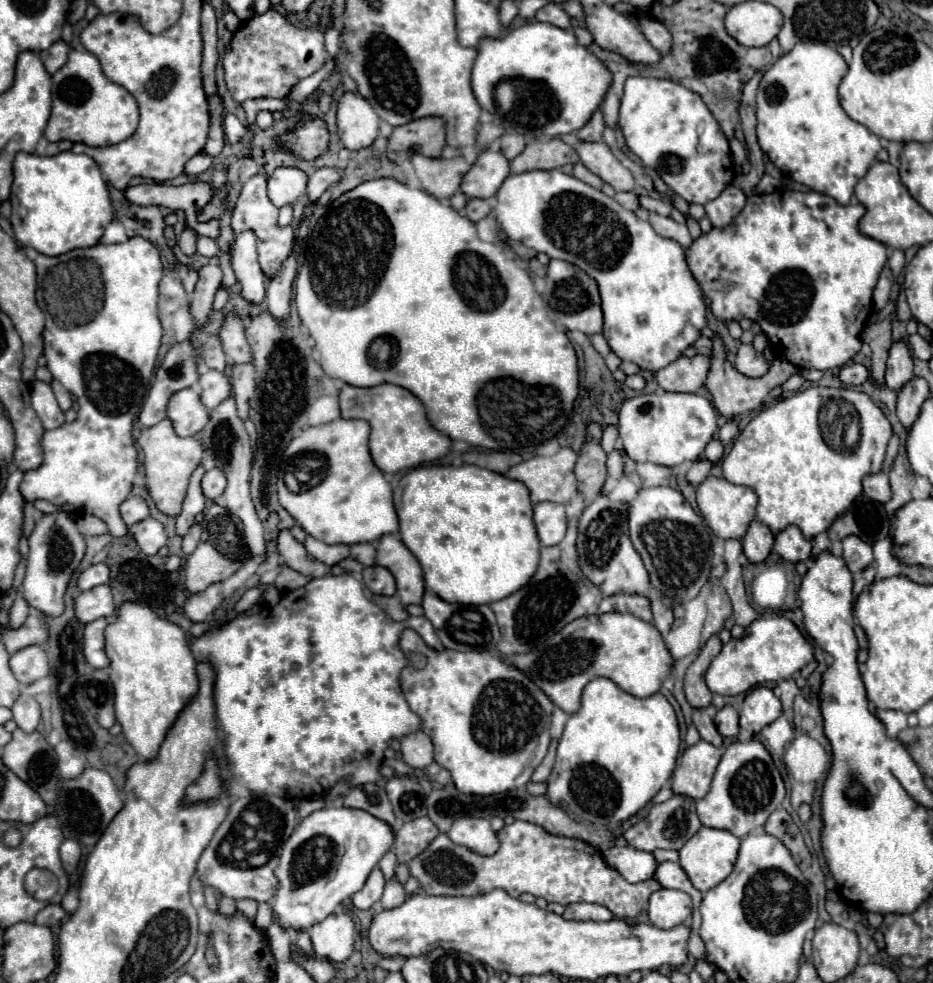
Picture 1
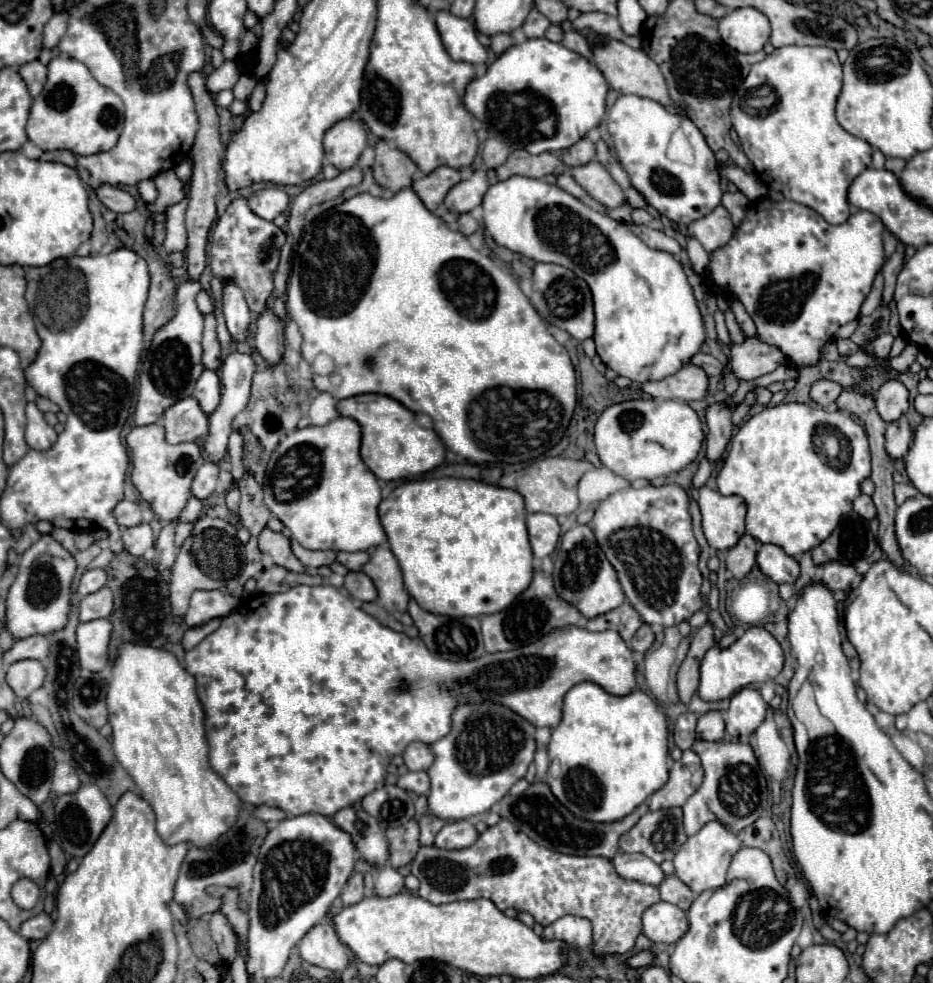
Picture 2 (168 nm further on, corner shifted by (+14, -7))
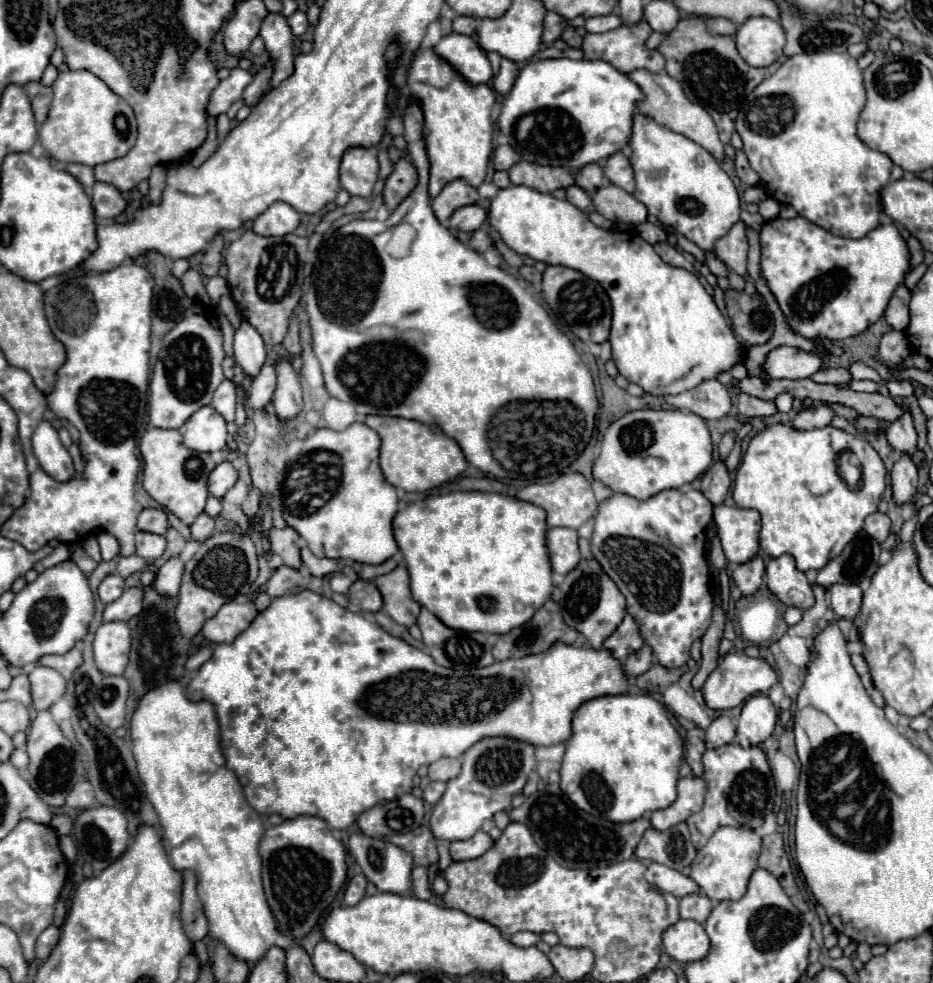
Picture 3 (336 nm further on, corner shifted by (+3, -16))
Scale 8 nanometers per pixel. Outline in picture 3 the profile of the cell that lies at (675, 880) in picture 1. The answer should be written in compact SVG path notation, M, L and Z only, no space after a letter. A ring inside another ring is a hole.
M687 894L679 900L681 918L691 918L701 924L707 920L711 908L713 908L713 902L705 894Z

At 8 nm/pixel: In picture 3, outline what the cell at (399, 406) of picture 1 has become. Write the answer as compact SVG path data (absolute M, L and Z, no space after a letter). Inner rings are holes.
M375 414L367 416L365 424L373 428L381 438L379 466L383 470L385 480L395 488L403 488L407 492L425 492L435 486L441 486L443 482L455 480L467 468L467 460L459 444L443 432L433 432L423 422Z

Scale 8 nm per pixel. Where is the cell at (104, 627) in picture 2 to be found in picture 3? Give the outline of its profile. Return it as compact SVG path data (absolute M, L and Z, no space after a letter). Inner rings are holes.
M107 622L101 624L93 640L95 664L103 674L119 676L123 674L129 660L131 634L125 622Z

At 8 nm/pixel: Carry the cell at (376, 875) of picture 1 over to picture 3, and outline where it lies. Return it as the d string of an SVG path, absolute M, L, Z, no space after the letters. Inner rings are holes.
M357 874L355 878L351 878L345 886L345 904L347 906L359 904L365 898L365 888L367 888L367 878L363 874Z

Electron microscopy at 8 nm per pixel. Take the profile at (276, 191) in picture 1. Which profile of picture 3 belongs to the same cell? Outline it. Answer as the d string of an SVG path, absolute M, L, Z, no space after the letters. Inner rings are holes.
M275 202L253 220L253 230L261 236L285 236L299 226L299 218L301 214L293 206Z

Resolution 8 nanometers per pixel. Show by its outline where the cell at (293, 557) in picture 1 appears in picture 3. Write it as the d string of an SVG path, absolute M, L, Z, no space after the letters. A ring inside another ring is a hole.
M273 528L269 538L271 538L273 554L281 556L285 566L295 568L295 570L299 570L303 566L301 556L299 556L299 546L297 546L299 536L297 536L297 532L293 528L283 528L283 530Z

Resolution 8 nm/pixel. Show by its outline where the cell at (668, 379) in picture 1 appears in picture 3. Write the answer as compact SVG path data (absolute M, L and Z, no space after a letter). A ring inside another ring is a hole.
M717 378L703 380L697 388L681 392L677 396L665 396L665 402L673 408L689 410L703 420L723 418L731 410L731 396Z

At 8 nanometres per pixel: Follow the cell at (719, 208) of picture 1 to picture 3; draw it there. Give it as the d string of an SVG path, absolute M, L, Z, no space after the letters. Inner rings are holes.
M737 222L729 234L719 238L713 246L713 254L723 260L733 272L747 276L747 238L745 238L745 224Z

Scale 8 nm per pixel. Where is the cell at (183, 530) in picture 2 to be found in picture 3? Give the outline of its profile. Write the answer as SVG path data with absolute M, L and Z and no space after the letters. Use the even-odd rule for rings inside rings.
M199 514L197 520L191 524L191 540L197 540L197 542L203 542L211 536L213 532L213 518L207 516L207 514Z

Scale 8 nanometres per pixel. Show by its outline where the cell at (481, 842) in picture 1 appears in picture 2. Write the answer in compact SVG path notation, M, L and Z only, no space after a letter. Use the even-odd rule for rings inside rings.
M470 821L446 823L436 835L436 847L440 849L466 849L478 839L478 831Z

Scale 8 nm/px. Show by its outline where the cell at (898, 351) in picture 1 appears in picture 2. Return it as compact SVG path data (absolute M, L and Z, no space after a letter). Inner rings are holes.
M886 381L876 395L878 415L886 421L898 421L908 411L908 389L900 381Z

